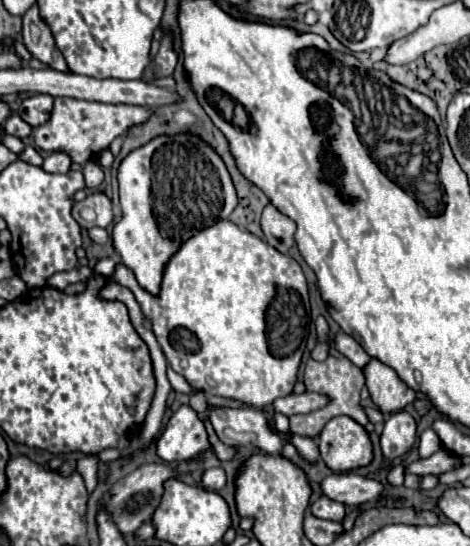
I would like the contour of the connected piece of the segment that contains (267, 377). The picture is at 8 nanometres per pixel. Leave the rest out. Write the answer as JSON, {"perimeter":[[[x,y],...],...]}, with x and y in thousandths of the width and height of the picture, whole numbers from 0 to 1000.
{"perimeter":[[[466,405],[389,445],[381,463],[355,482],[334,544],[304,533],[266,485],[249,485],[232,511],[283,533],[360,668],[389,687],[406,709],[432,712],[440,723],[500,727],[521,742],[560,749],[568,749],[585,727],[606,727],[623,716],[662,592],[653,515],[623,471],[594,463],[491,405]]]}

